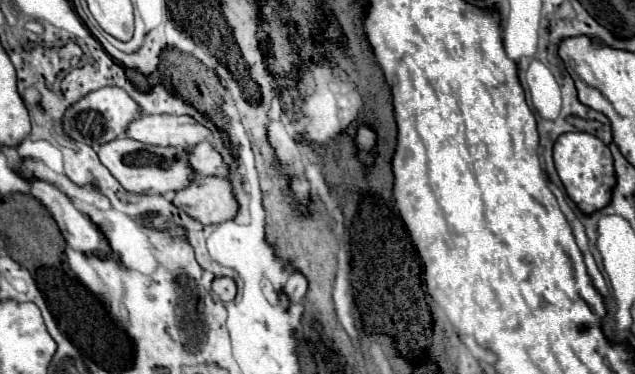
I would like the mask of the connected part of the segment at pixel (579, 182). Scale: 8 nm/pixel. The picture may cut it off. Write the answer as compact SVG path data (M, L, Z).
M581 131L565 133L557 139L553 147L553 159L569 197L577 203L581 213L593 213L607 205L607 197L611 197L611 185L615 185L615 177L611 177L611 173L615 171L611 151L601 139Z

